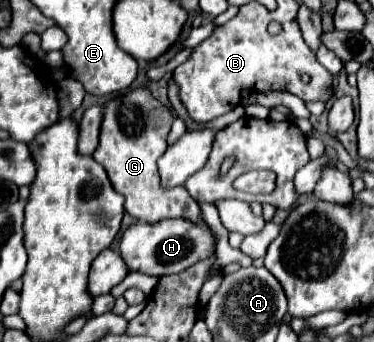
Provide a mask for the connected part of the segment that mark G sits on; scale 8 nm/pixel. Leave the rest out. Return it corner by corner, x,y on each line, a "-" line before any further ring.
139,87
109,99
103,105
103,111
99,147
95,149
93,159
105,167
113,189
125,197
125,211
145,223
157,223
169,217
201,223
201,209
184,186
167,190
159,185
157,159
167,149
167,135
173,123
171,109
159,103
147,87

